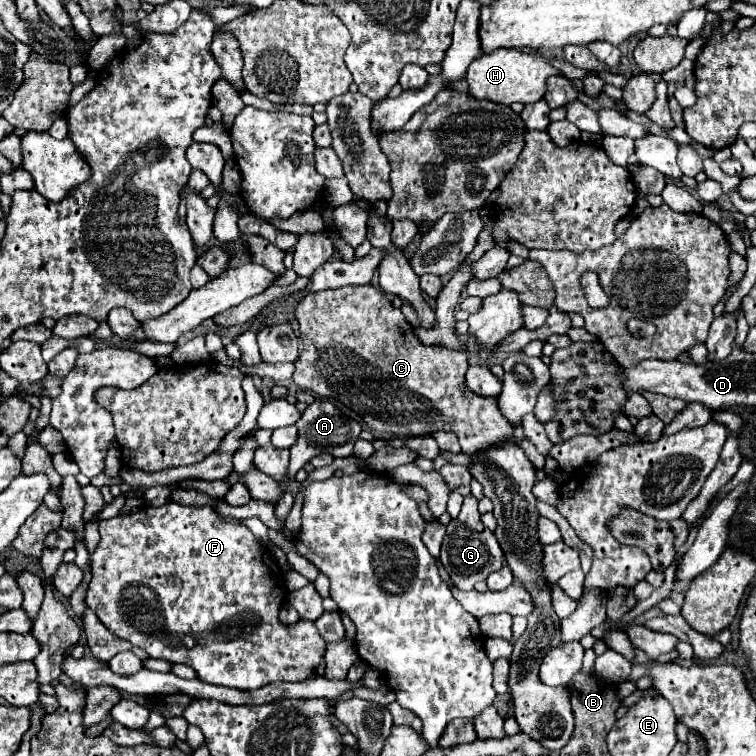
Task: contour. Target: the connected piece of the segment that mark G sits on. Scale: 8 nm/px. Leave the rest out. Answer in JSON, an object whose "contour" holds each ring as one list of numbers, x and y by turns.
{"contour":[[473,496,465,498,461,514,447,524,447,534,445,534,445,540,441,546,439,560,459,590,473,590,475,582,485,580,491,572,499,570,505,564,503,550,499,548,495,534,483,526,479,510,477,510,477,500]]}

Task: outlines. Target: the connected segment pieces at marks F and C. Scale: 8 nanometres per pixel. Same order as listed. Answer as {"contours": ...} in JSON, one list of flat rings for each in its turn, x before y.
{"contours":[[[169,502,159,508,147,506,145,512,119,514,115,518,101,520,99,532,101,532,101,542,97,544,95,552,91,554,93,578,89,584,89,608,95,610,97,618,103,622,103,626,109,632,131,642,133,646,143,648,151,658,167,660,171,664,187,664,199,674,199,680,209,682,209,684,231,686,231,688,239,688,239,690,255,690,255,688,261,688,271,682,301,682,301,680,307,680,323,662,327,644,321,638,315,622,297,620,293,626,287,626,279,620,279,612,285,606,285,592,287,592,283,570,273,560,267,546,263,546,257,538,253,538,253,534,247,526,225,522,211,508,181,508,181,504]],[[343,286,337,290,315,292,313,296,305,296,295,306,295,318,303,340,303,352,295,362,293,374,297,386,301,390,311,390,321,398,333,398,351,408,369,424,373,432,407,438,433,434,437,430,451,430,457,434,465,454,473,454,489,444,513,438,513,426,505,420,505,416,501,416,497,400,477,396,465,386,463,376,469,368,467,356,443,346,423,346,403,312,395,308,375,286]]]}

